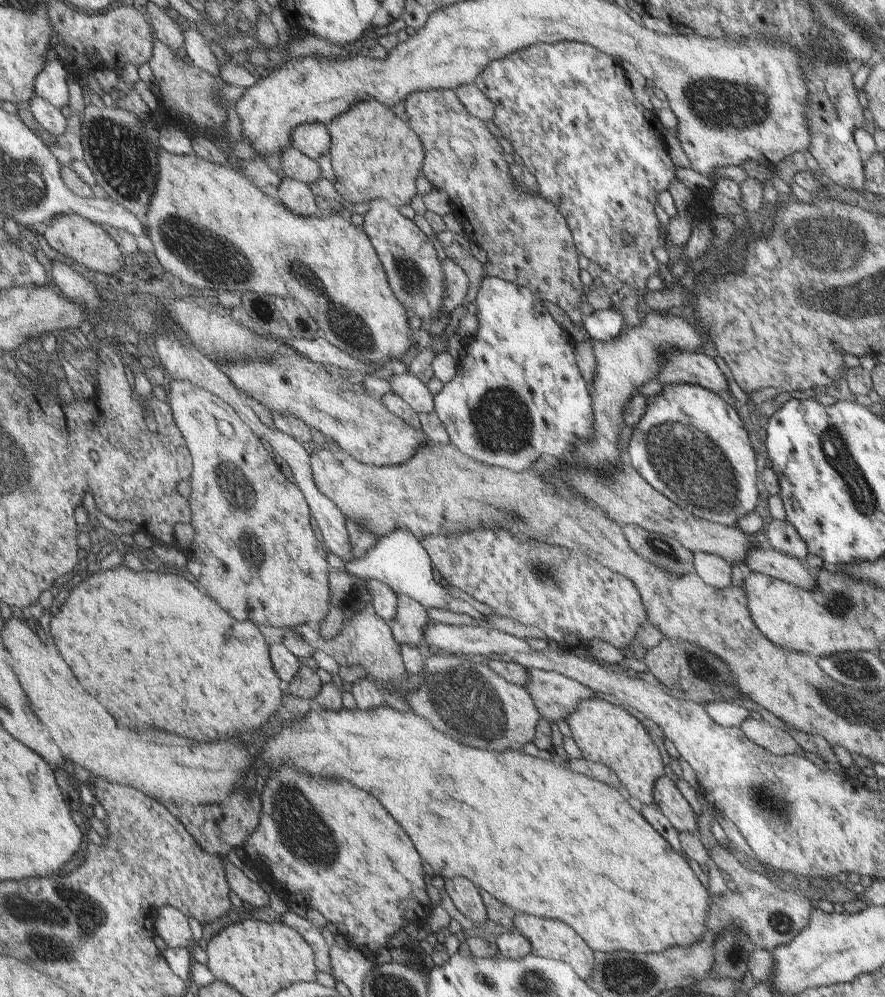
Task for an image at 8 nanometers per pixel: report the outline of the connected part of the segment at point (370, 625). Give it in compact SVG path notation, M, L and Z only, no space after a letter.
M366 604L363 608L359 609L352 615L351 619L345 620L342 631L339 636L334 639L324 639L321 634L318 633L316 626L311 624L299 624L295 626L294 630L298 634L301 640L308 644L313 651L322 650L329 656L333 656L334 649L343 649L349 658L349 662L355 662L360 664L367 677L374 678L376 683L381 686L386 686L389 693L399 692L392 687L391 680L406 679L406 668L400 653L400 646L398 642L393 638L389 625L382 618L379 618L374 613L371 604Z

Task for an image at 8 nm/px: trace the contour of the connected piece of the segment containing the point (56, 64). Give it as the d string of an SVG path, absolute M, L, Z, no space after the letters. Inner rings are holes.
M60 58L46 65L36 80L36 94L48 100L54 107L65 108L69 106L69 82L67 73L70 70Z

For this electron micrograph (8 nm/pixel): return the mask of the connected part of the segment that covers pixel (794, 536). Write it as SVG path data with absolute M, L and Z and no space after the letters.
M773 519L768 524L764 536L767 546L790 557L803 561L805 555L808 553L806 544L785 520Z

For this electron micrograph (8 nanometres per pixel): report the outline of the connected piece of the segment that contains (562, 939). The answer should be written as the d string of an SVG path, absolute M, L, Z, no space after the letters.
M515 914L512 918L512 926L523 935L523 938L530 944L530 954L536 957L561 961L573 968L576 975L586 981L592 972L595 960L595 952L579 938L579 934L567 923L557 919L535 918L525 914Z

